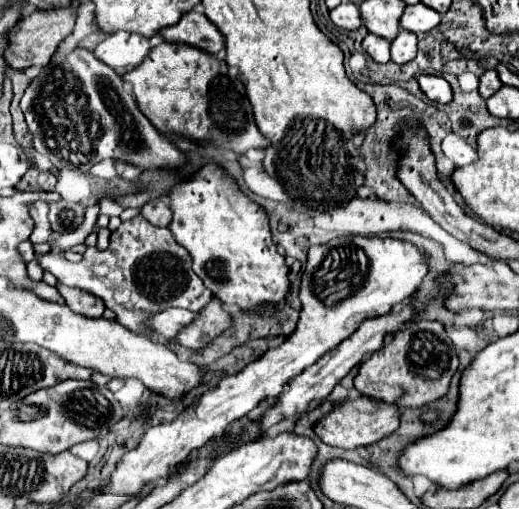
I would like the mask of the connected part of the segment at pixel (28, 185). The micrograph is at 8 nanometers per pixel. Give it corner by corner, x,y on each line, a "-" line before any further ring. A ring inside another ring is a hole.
31,167
23,179
17,183
21,191
53,191
55,189
55,175
51,171
39,171
37,167

